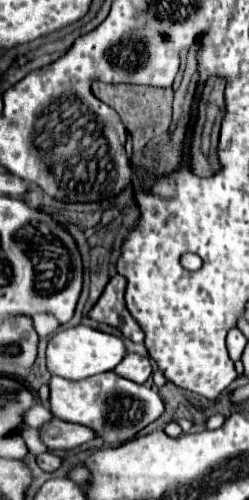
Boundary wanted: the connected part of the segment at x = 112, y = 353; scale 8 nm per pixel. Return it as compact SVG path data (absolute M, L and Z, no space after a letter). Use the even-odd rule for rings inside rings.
M80 324L52 336L46 348L46 368L50 374L56 374L68 380L82 380L94 374L114 370L124 356L126 356L126 348L120 338Z

